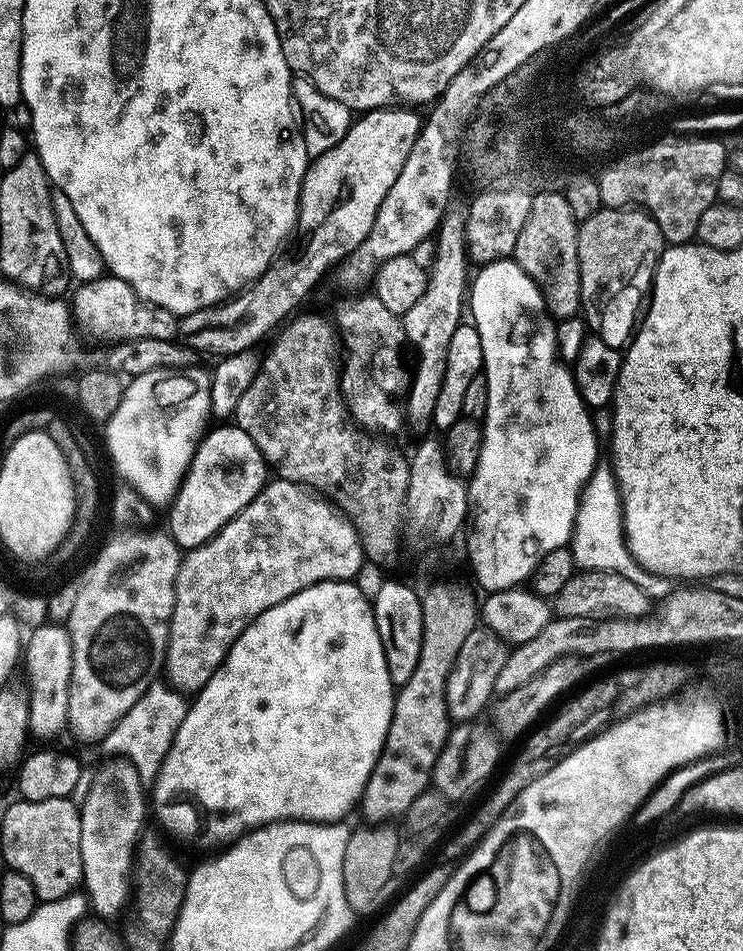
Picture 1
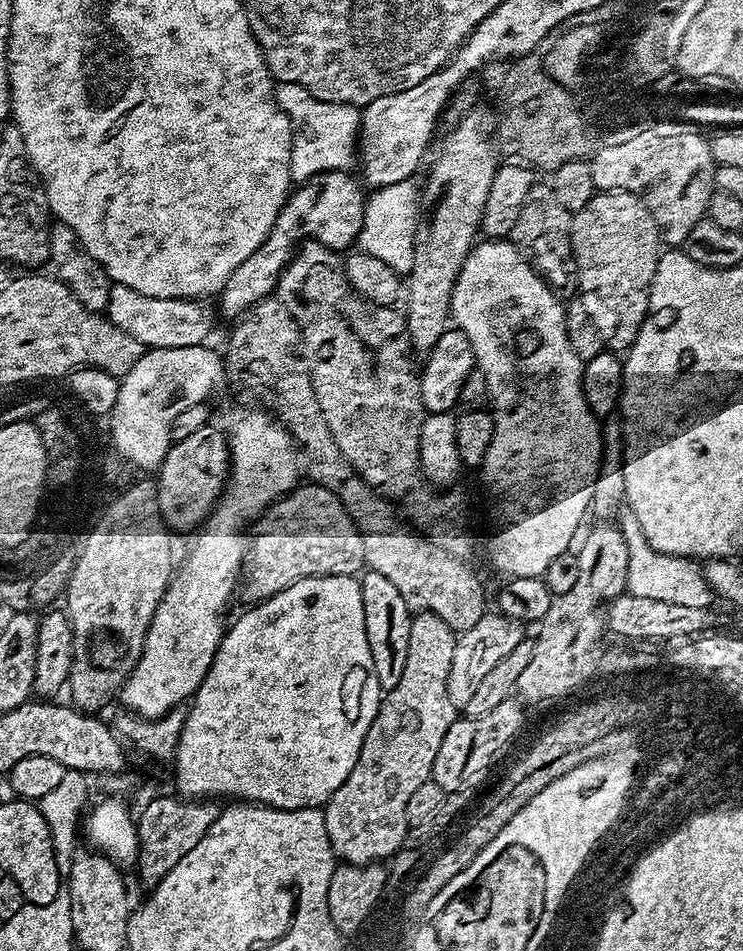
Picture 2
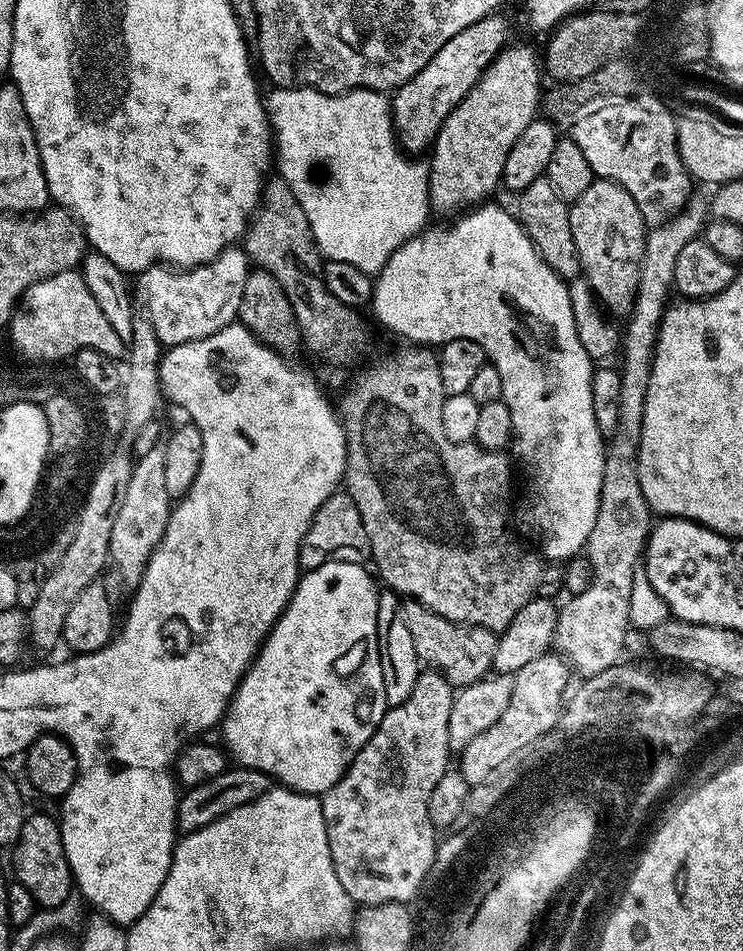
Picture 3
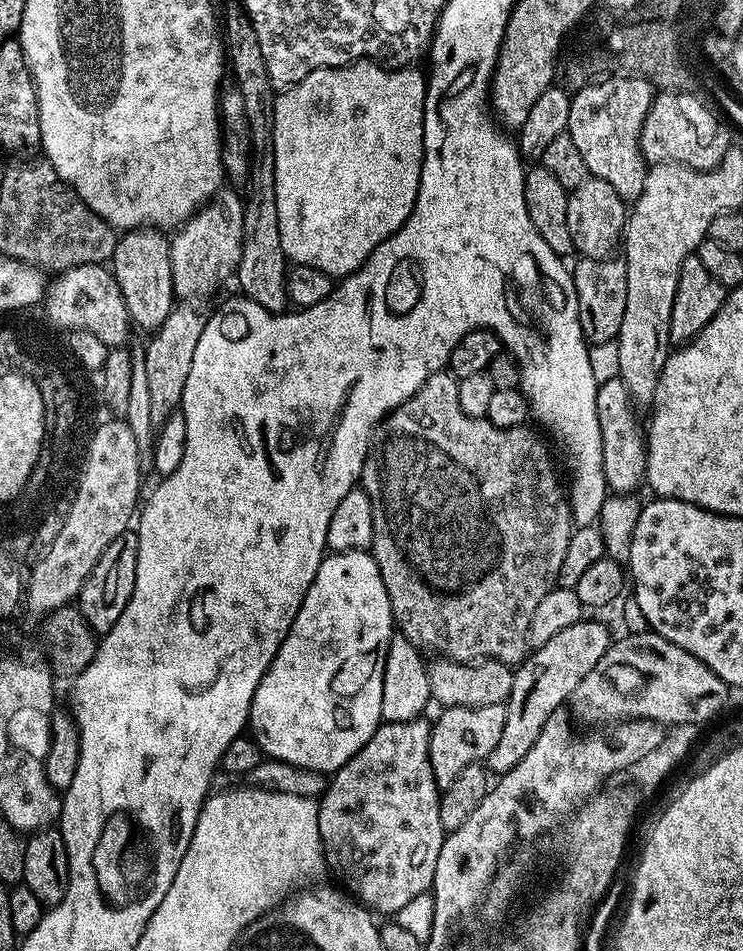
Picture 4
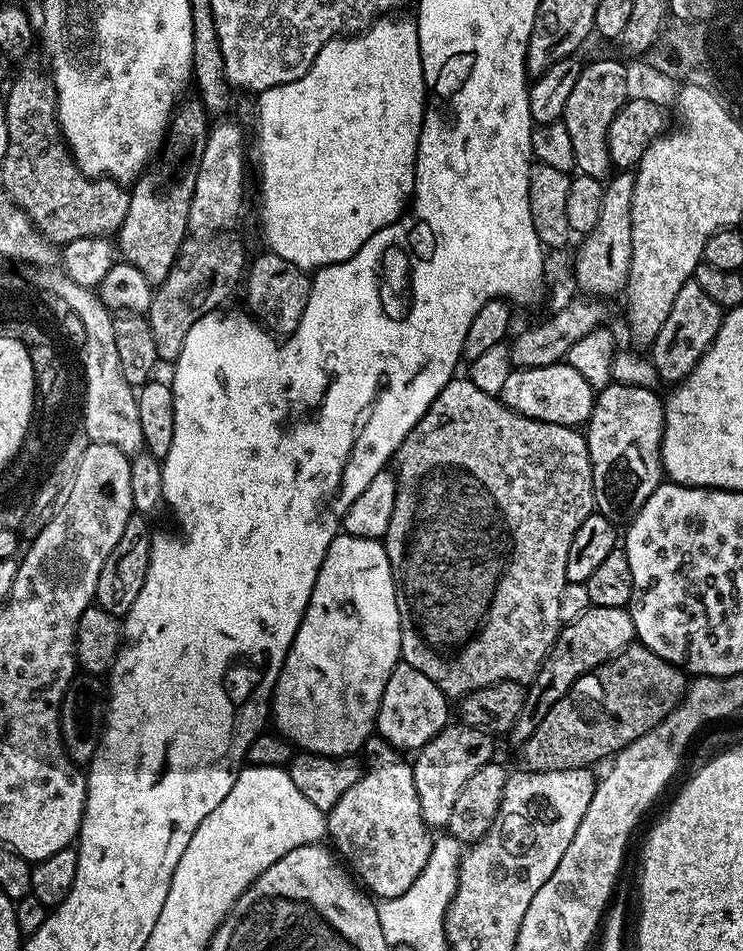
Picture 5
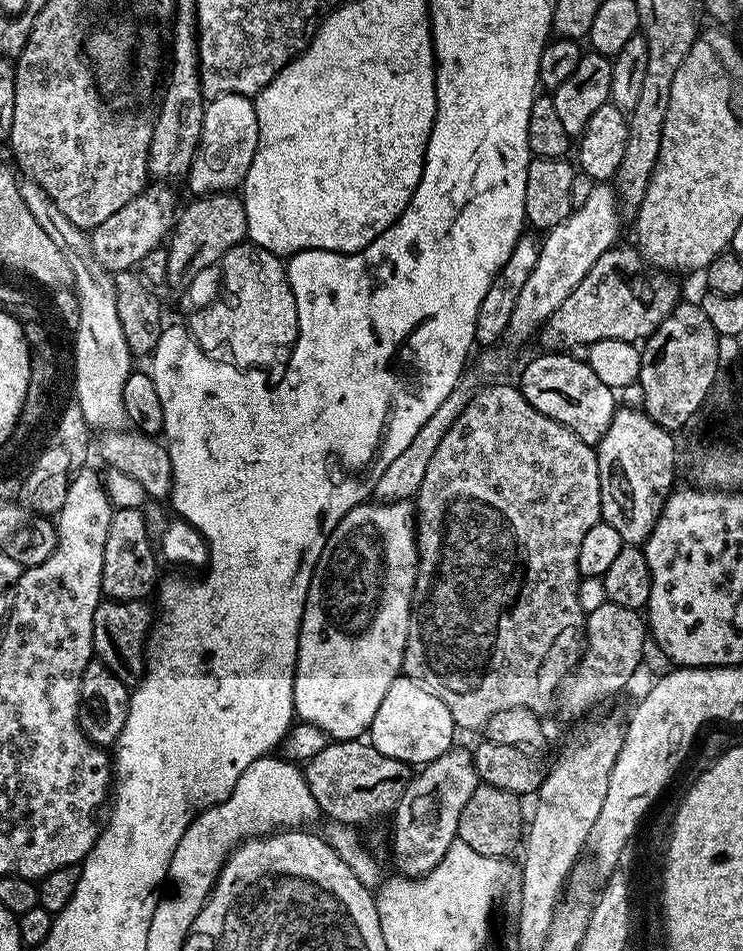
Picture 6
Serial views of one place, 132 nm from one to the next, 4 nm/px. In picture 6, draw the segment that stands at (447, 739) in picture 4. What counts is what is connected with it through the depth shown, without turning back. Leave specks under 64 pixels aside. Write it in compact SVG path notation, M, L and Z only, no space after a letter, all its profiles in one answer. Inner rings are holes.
M453 746L442 758L434 758L415 773L394 813L392 860L401 877L424 876L438 866L450 844L458 839L458 818L462 818L462 809L479 784L474 758L467 747Z

